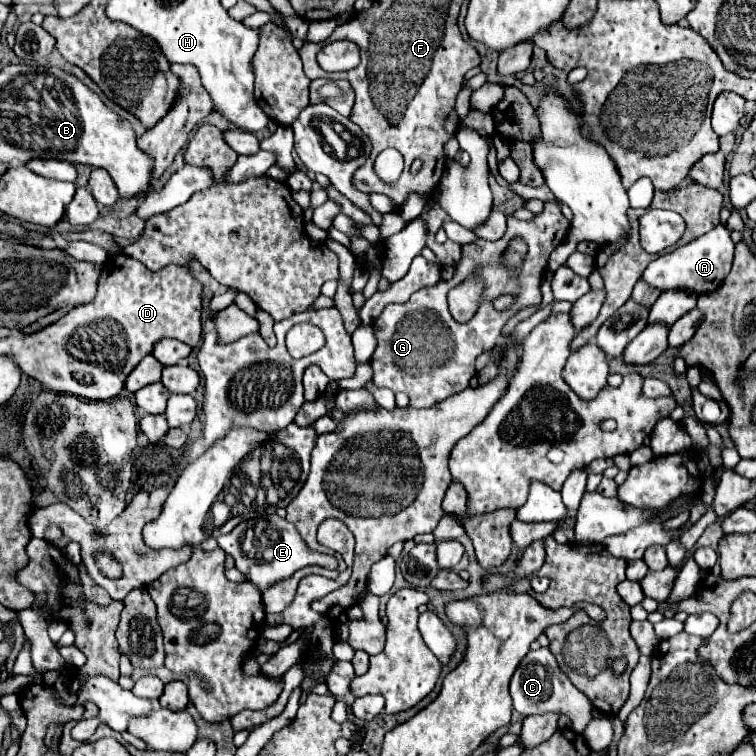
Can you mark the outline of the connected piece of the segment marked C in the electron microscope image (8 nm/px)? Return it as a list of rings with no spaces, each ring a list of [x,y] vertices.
[[[541,647],[537,651],[529,651],[523,661],[519,663],[519,667],[515,669],[511,683],[509,683],[509,693],[511,693],[511,701],[513,701],[513,709],[517,713],[521,713],[523,717],[527,715],[543,715],[543,713],[561,713],[561,715],[569,715],[573,721],[573,731],[575,733],[583,733],[587,723],[591,721],[591,713],[593,713],[593,705],[591,701],[569,681],[569,677],[561,671],[555,655],[547,649]]]

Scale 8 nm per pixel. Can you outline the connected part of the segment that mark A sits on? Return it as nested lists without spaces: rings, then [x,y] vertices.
[[[717,225],[709,233],[693,239],[691,243],[677,247],[657,257],[643,273],[643,281],[661,291],[687,289],[693,293],[711,293],[729,275],[733,263],[733,241],[725,225]]]

